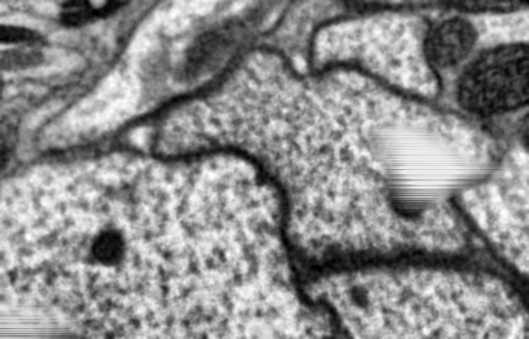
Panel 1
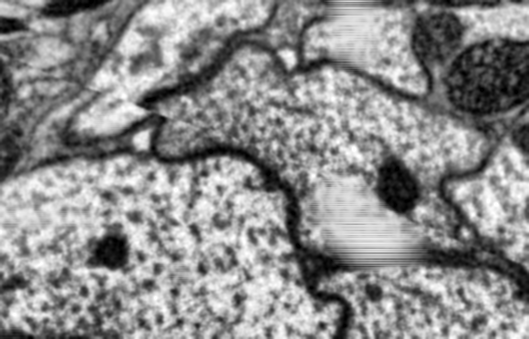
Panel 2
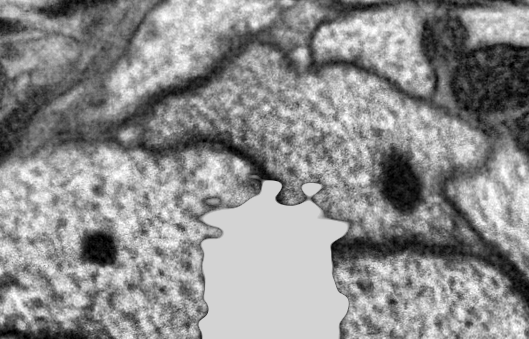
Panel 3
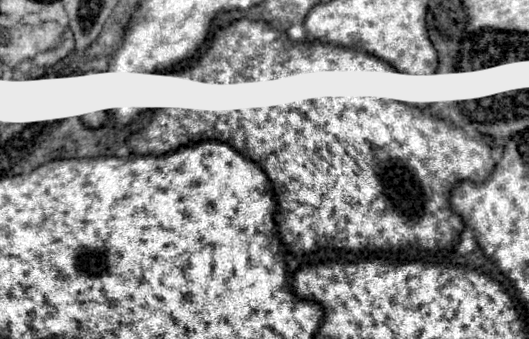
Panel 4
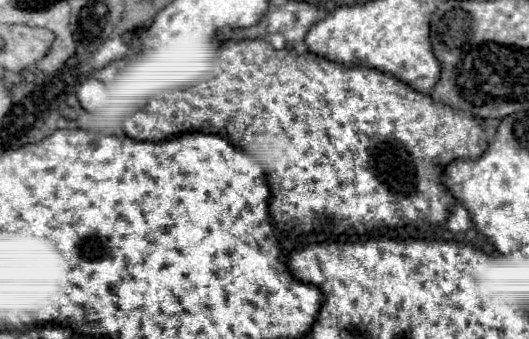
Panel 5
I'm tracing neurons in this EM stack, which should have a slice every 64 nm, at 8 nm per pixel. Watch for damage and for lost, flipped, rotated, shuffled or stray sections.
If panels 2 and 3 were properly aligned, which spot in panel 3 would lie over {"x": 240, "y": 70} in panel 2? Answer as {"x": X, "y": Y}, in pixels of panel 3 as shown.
{"x": 252, "y": 72}

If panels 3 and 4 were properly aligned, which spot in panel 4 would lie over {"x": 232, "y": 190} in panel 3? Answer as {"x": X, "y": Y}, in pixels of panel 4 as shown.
{"x": 238, "y": 195}

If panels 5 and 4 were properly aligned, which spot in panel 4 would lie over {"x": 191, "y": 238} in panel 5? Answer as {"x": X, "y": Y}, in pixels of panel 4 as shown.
{"x": 189, "y": 249}

